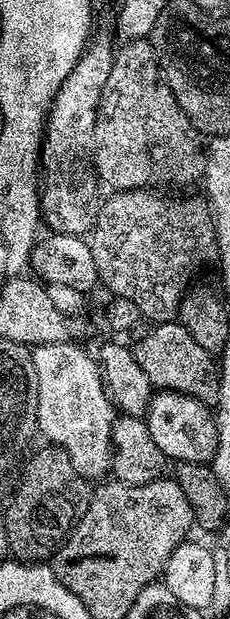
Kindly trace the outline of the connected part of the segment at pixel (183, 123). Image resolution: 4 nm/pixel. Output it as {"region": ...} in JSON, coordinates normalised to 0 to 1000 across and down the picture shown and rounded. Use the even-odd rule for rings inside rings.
{"region":[[[648,61],[535,68],[509,81],[513,102],[487,99],[487,118],[470,118],[470,132],[452,136],[452,150],[417,176],[400,229],[409,229],[409,270],[426,275],[422,288],[478,291],[478,305],[491,307],[517,300],[596,300],[600,296],[635,294],[791,296],[800,288],[848,284],[870,250],[861,236],[887,231],[887,225],[783,176],[748,144],[704,121]]]}

